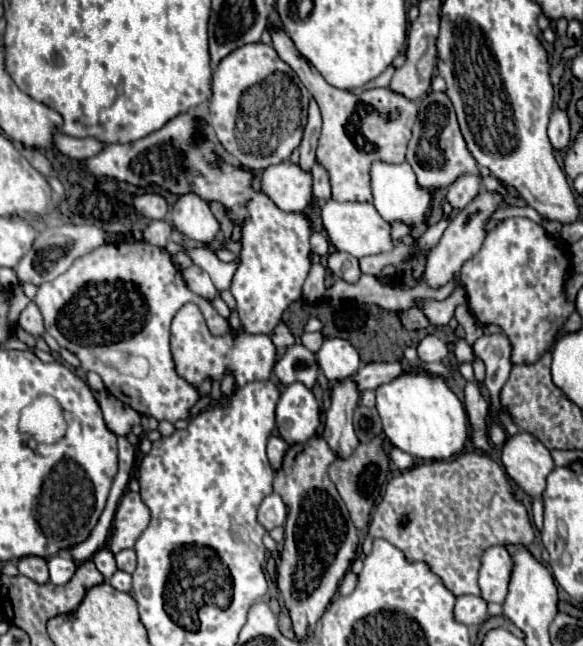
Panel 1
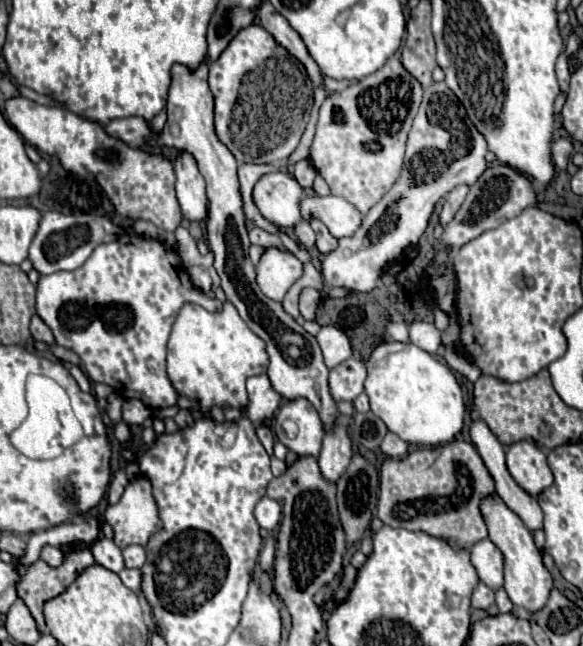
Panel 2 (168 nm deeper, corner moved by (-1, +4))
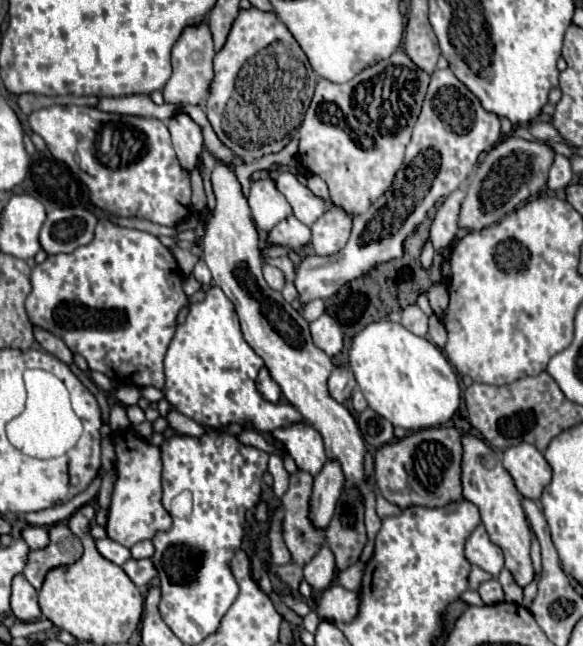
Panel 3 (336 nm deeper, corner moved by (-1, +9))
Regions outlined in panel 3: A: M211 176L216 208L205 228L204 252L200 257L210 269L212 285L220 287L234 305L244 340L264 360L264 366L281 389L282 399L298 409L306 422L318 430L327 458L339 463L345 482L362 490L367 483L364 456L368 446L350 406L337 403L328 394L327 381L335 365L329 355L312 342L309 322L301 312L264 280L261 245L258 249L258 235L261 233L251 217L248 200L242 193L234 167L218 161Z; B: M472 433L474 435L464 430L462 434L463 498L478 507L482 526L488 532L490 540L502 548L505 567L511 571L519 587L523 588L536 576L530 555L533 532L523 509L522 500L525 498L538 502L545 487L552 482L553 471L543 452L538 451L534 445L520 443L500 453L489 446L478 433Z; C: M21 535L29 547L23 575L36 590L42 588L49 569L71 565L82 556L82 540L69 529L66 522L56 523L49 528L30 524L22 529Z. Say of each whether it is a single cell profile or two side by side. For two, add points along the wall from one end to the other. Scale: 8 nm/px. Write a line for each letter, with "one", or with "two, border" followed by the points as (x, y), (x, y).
A: one
B: two, border (501, 453), (500, 460), (511, 476), (518, 492), (523, 497)
C: two, border (47, 528), (48, 542), (39, 549), (29, 550)

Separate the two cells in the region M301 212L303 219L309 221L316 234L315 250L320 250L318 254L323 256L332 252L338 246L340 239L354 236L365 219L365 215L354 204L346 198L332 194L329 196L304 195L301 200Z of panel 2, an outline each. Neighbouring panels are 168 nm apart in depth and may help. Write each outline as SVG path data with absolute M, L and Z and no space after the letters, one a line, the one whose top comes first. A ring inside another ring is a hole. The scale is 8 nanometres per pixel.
M304 195L301 200L304 220L311 217L323 222L335 239L351 238L362 225L365 215L341 196Z
M311 217L311 219L309 219L309 223L317 237L315 242L315 250L320 250L318 251L318 254L324 256L329 252L332 252L332 250L338 246L339 240L330 235L330 231L328 231L328 228L326 228L320 220Z

